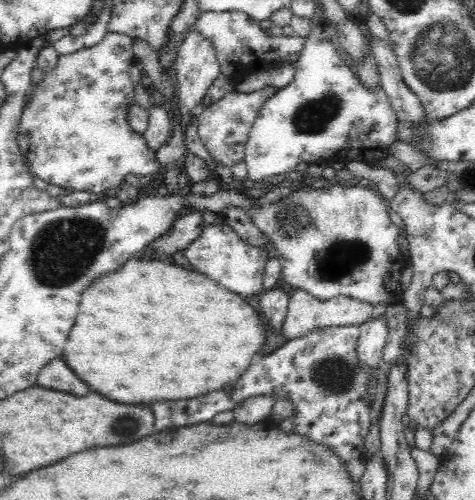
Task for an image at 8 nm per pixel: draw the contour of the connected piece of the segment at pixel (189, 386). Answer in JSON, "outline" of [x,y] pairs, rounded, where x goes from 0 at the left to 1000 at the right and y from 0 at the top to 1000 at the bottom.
{"outline":[[[286,512],[246,542],[204,554],[175,582],[162,646],[145,662],[133,714],[189,782],[246,806],[373,802],[482,774],[520,742],[558,686],[558,658],[541,622],[461,564],[389,538],[373,526]]]}

